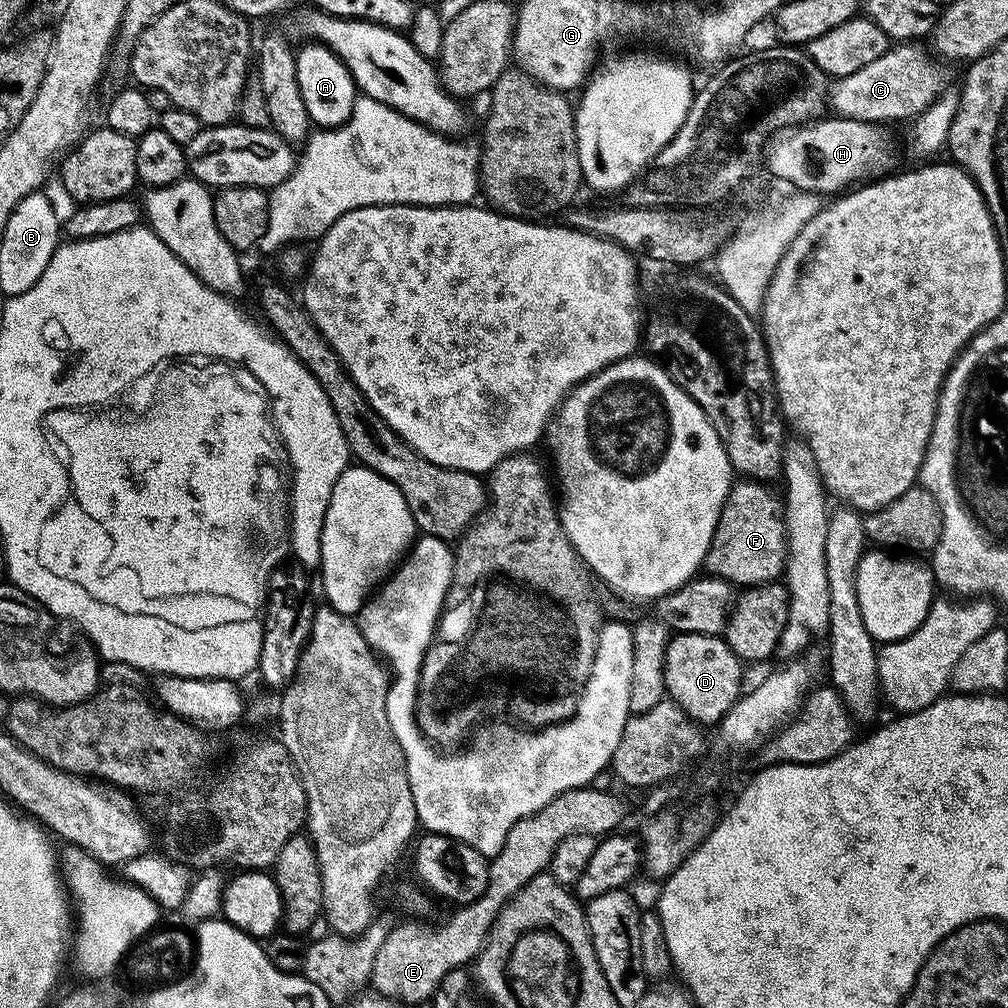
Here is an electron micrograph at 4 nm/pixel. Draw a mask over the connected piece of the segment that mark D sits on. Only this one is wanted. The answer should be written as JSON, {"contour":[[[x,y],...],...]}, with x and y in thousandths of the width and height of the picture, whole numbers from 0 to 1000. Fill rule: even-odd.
{"contour":[[[685,629],[668,630],[659,654],[659,683],[682,710],[695,721],[711,719],[730,698],[735,689],[739,660],[714,631]]]}

